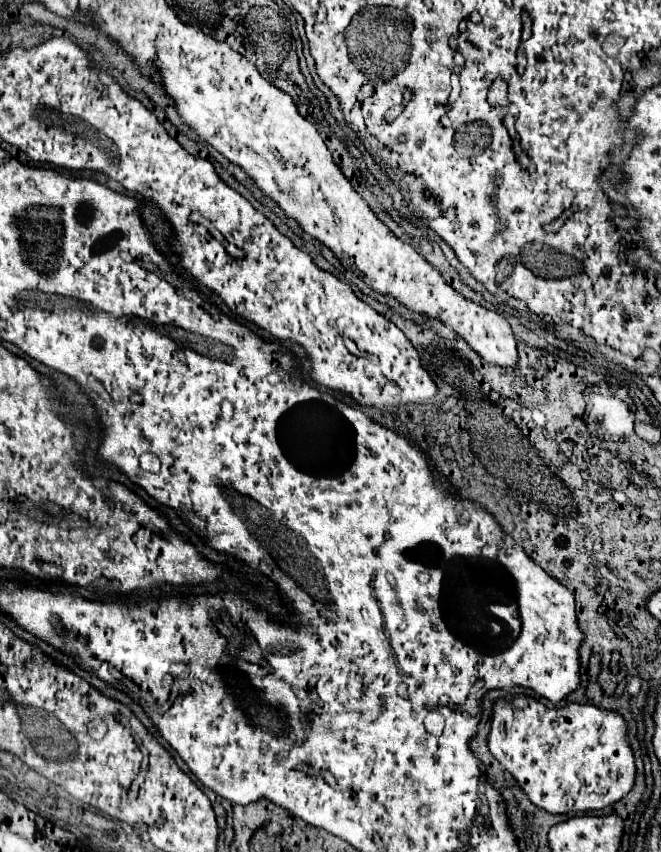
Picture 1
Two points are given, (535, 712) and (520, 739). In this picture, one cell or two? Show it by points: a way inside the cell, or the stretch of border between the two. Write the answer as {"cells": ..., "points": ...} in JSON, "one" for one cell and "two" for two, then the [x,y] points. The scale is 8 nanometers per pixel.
{"cells":"one","points":[[523,725]]}

